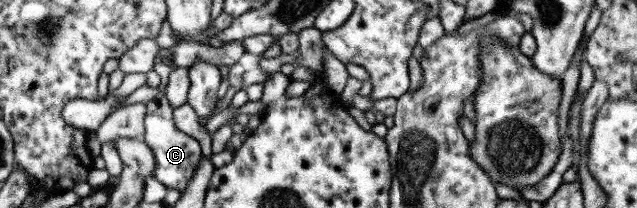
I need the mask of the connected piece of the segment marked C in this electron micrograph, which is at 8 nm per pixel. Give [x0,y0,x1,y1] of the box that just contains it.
[141,59,201,192]

